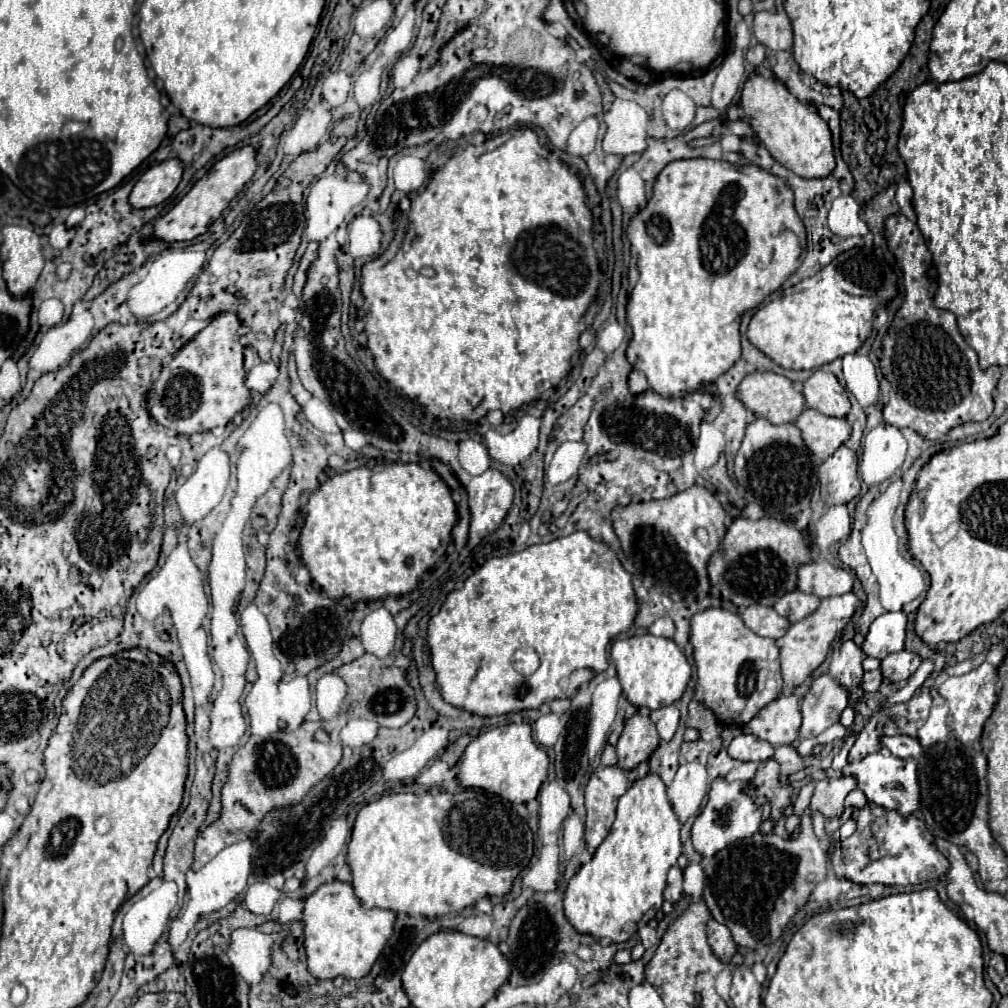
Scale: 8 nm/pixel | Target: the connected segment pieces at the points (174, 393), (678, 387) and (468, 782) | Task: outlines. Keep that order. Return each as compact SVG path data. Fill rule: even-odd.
M220 313L216 315L192 341L188 341L178 355L162 367L162 371L154 377L152 387L146 395L148 399L148 411L150 415L162 423L164 427L176 431L176 433L204 433L214 427L224 427L232 417L250 405L250 391L244 385L246 373L244 373L244 347L238 341L238 327L240 321L234 313Z
M678 159L668 163L656 177L652 197L646 203L644 209L640 209L626 227L626 237L630 241L630 265L628 280L630 293L628 293L628 305L626 305L626 319L632 327L632 339L626 349L626 357L632 363L634 369L642 371L648 377L650 387L664 395L664 397L682 397L684 393L698 391L704 383L716 381L722 373L726 373L734 363L736 357L740 357L740 319L748 309L758 307L770 293L774 293L798 267L802 261L804 245L806 245L806 231L804 223L800 221L796 209L794 209L794 197L788 185L760 169L758 165L728 165L714 159Z
M510 723L480 733L464 751L458 769L458 783L464 789L484 789L492 795L500 795L512 803L528 803L536 799L540 785L548 775L548 755L532 739L530 723Z

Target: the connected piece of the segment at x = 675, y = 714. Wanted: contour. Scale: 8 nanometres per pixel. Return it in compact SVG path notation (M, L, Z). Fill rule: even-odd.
M668 705L668 707L660 707L656 711L650 711L650 719L656 723L658 727L658 735L662 741L670 741L676 727L678 727L678 719L680 719L680 711L676 705Z

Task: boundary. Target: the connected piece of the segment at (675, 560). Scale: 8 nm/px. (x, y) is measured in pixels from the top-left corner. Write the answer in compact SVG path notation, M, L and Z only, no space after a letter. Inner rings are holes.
M692 485L668 499L616 505L610 517L622 551L636 571L652 575L654 583L666 593L668 585L670 591L708 593L710 581L706 565L726 533L726 513L706 487Z

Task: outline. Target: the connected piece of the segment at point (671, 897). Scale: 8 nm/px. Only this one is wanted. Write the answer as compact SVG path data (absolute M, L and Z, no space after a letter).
M674 865L668 873L668 885L664 889L664 899L670 903L676 903L682 897L682 869Z

